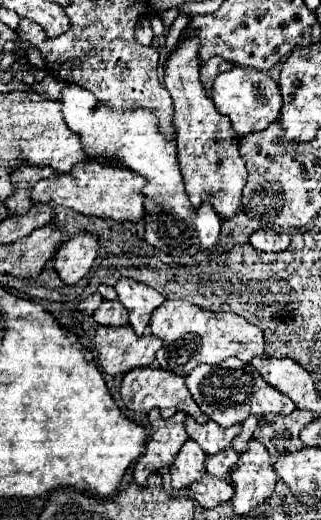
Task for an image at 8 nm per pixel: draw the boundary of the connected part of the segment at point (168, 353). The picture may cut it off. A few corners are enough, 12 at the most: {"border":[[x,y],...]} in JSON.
{"border":[[164,300],[150,330],[162,370],[186,376],[266,356],[262,330],[230,312]]}

